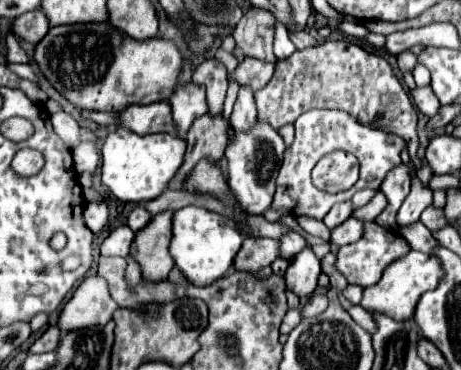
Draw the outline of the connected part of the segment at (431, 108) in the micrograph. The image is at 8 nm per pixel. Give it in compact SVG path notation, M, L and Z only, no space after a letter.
M417 86L415 90L411 90L411 96L413 96L413 102L417 104L417 108L419 108L423 114L435 116L435 114L439 112L439 108L437 108L439 100L437 100L437 96L433 94L431 86Z

